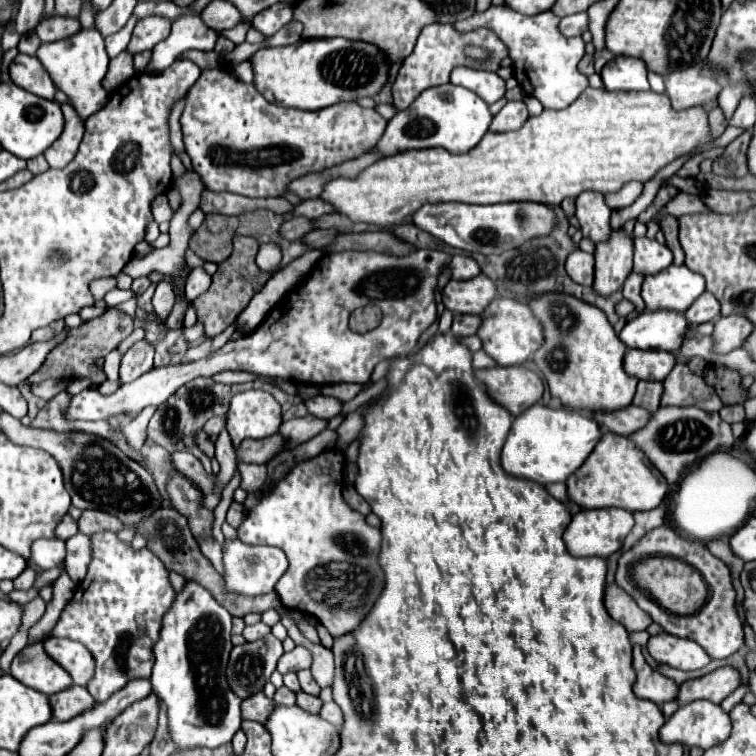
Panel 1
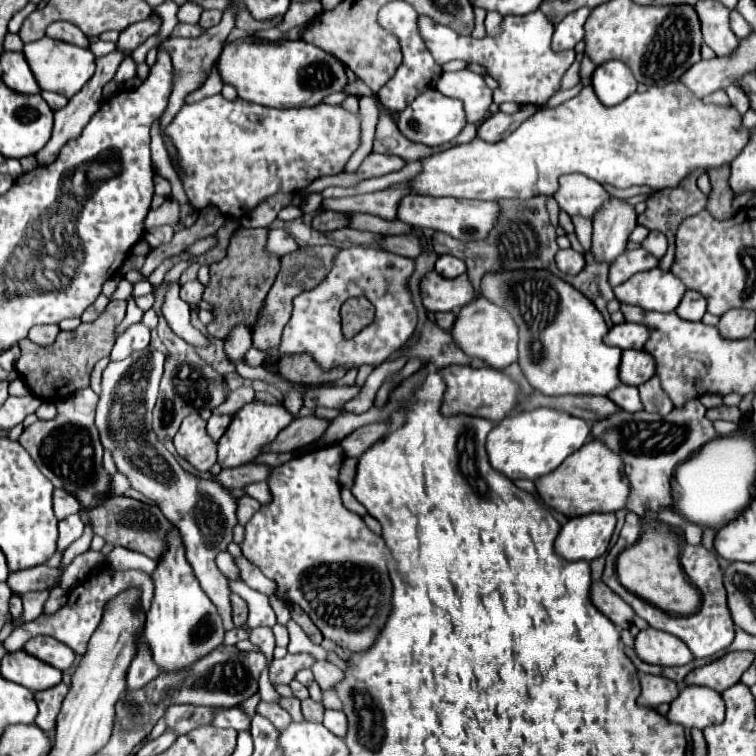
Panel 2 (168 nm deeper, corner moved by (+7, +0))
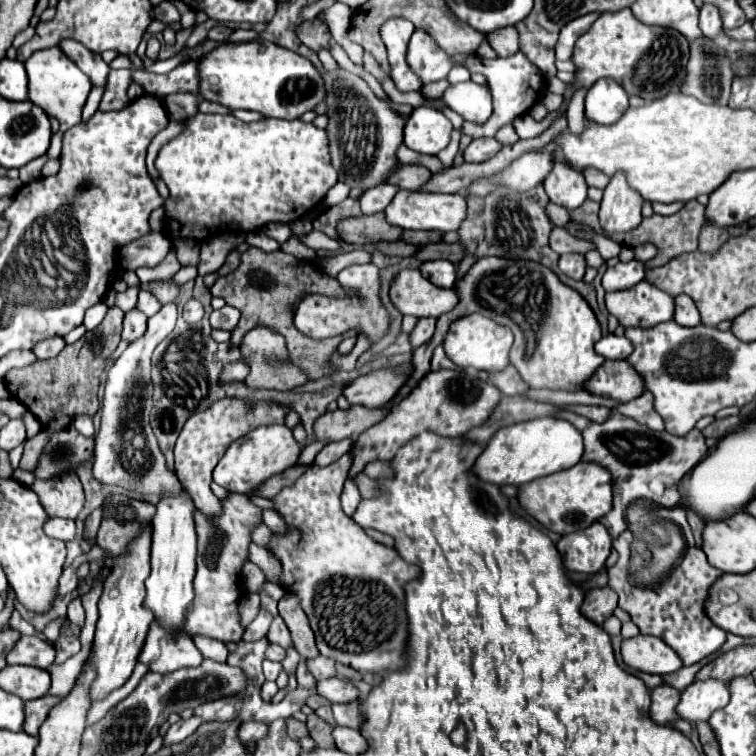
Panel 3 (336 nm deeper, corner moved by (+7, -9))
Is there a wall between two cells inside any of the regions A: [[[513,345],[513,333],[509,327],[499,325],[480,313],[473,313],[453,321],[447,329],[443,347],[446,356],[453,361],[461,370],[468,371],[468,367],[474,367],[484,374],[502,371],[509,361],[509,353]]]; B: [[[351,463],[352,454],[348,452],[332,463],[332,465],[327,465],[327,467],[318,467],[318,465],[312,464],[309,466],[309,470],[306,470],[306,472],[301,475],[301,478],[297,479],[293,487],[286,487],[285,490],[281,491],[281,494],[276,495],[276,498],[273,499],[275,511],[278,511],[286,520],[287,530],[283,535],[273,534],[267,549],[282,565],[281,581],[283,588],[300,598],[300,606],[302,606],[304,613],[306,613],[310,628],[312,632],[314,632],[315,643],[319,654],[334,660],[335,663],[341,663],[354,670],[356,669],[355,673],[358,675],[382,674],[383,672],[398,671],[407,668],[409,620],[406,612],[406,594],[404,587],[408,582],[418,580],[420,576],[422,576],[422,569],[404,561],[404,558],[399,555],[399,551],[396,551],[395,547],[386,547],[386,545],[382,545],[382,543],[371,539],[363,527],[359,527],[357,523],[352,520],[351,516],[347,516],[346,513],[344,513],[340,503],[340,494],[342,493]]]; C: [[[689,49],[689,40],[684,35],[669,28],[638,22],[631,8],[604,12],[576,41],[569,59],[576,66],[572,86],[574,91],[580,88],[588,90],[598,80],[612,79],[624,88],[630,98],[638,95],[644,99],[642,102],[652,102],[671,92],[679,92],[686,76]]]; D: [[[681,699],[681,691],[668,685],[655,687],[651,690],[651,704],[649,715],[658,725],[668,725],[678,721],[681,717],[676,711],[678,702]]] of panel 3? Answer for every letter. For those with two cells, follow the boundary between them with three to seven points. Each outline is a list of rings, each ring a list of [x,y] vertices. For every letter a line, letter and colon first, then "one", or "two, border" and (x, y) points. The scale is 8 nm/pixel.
A: one
B: one
C: one
D: one

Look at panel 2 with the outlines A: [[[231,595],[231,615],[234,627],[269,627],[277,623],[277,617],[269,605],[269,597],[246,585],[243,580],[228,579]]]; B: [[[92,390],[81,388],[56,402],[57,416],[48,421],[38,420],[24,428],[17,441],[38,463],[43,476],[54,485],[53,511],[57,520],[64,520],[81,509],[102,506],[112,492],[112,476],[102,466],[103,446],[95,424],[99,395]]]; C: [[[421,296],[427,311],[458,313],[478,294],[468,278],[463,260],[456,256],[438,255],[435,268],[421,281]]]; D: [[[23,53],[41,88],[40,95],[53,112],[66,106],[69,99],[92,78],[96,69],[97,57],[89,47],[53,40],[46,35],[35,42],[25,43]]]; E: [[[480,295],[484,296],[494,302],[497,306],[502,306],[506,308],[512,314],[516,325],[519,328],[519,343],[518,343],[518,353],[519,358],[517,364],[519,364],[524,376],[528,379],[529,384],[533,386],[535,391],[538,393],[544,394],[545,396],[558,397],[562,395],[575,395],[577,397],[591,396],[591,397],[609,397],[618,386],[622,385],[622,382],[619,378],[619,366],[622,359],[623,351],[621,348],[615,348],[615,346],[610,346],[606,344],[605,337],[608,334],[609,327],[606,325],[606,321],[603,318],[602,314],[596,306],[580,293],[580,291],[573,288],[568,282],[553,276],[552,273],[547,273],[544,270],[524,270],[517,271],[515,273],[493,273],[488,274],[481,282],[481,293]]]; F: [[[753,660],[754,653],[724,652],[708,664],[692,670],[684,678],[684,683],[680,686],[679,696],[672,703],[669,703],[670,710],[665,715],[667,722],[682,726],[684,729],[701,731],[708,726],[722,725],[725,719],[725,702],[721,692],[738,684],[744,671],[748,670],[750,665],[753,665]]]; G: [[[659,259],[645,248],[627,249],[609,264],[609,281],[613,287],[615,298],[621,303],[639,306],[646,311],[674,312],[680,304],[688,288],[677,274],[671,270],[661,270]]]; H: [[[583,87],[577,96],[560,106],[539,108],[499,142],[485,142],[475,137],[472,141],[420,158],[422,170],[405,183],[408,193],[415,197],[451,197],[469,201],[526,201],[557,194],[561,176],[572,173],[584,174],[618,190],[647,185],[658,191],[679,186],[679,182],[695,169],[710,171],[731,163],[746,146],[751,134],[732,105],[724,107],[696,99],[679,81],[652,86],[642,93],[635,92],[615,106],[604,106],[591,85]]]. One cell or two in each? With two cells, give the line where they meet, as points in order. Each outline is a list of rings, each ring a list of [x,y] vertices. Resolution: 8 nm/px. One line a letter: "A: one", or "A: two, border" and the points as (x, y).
A: two, border (231, 593), (237, 594), (247, 604), (246, 625)
B: two, border (55, 489), (65, 490), (77, 500), (81, 508)
C: two, border (433, 271), (448, 278), (466, 273)
D: two, border (41, 90), (57, 91), (68, 99)
E: one
F: two, border (682, 686), (705, 685), (720, 693)
G: two, border (657, 267), (634, 273), (628, 279), (613, 287)
H: one

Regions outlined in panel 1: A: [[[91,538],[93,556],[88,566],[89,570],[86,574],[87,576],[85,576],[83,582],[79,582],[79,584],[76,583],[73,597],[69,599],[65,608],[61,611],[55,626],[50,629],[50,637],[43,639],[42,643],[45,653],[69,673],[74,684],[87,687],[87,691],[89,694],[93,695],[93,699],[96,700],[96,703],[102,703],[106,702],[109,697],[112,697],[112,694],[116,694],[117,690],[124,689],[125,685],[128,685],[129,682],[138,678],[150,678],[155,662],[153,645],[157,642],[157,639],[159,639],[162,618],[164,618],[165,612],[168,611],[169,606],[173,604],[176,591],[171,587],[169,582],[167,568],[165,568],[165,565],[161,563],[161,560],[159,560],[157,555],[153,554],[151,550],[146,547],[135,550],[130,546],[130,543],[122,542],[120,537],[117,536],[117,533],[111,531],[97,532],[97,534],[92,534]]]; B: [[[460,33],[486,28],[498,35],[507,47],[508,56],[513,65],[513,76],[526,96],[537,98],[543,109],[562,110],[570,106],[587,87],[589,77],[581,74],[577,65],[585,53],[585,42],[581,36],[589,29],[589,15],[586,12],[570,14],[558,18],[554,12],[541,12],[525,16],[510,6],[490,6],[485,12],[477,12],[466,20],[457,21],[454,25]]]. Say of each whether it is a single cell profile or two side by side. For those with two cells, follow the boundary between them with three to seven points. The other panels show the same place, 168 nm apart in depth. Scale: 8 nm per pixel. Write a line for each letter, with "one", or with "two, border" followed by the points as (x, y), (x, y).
A: two, border (50, 636), (67, 637), (78, 641), (90, 653), (94, 662), (87, 686)
B: two, border (560, 19), (558, 29), (564, 35), (578, 35), (580, 37)

